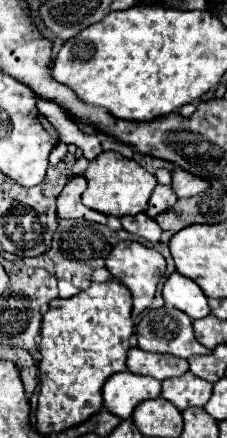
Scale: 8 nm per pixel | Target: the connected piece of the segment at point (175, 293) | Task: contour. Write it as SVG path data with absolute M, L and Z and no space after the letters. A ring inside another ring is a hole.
M173 272L167 278L167 282L163 286L163 298L165 298L165 304L179 308L191 320L205 318L211 314L207 296L203 294L203 290L193 280L181 276L179 272Z

